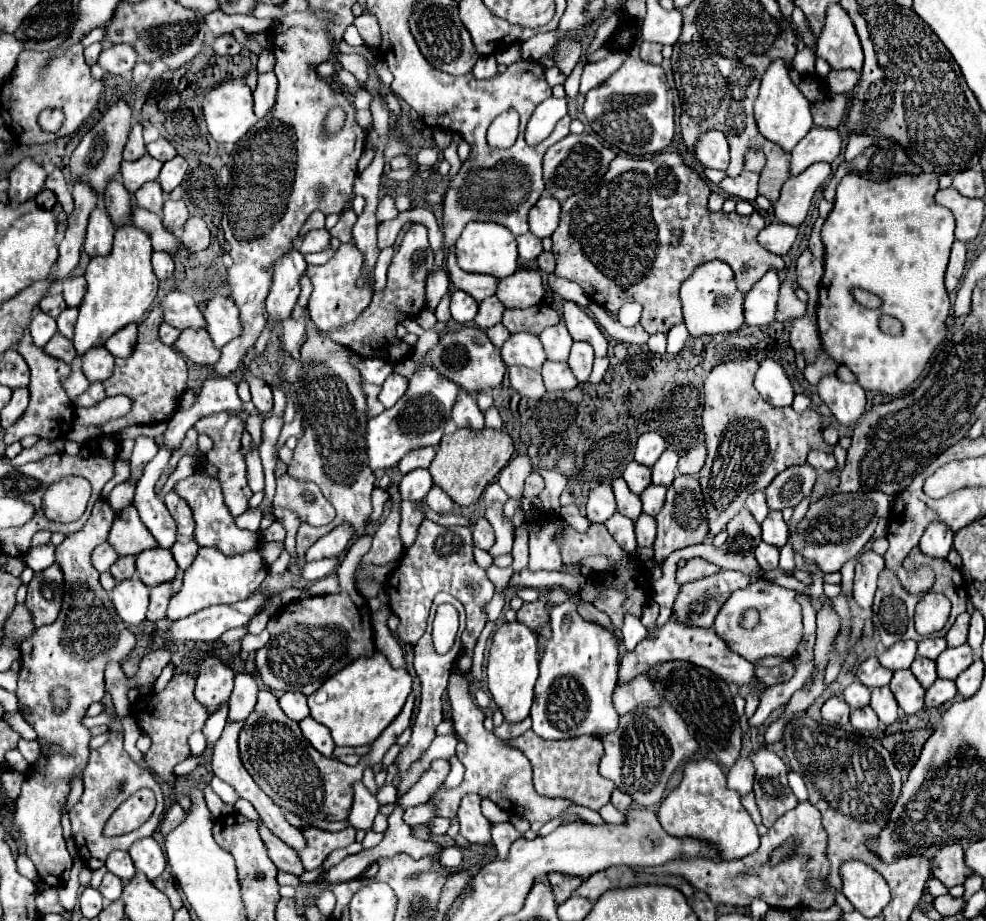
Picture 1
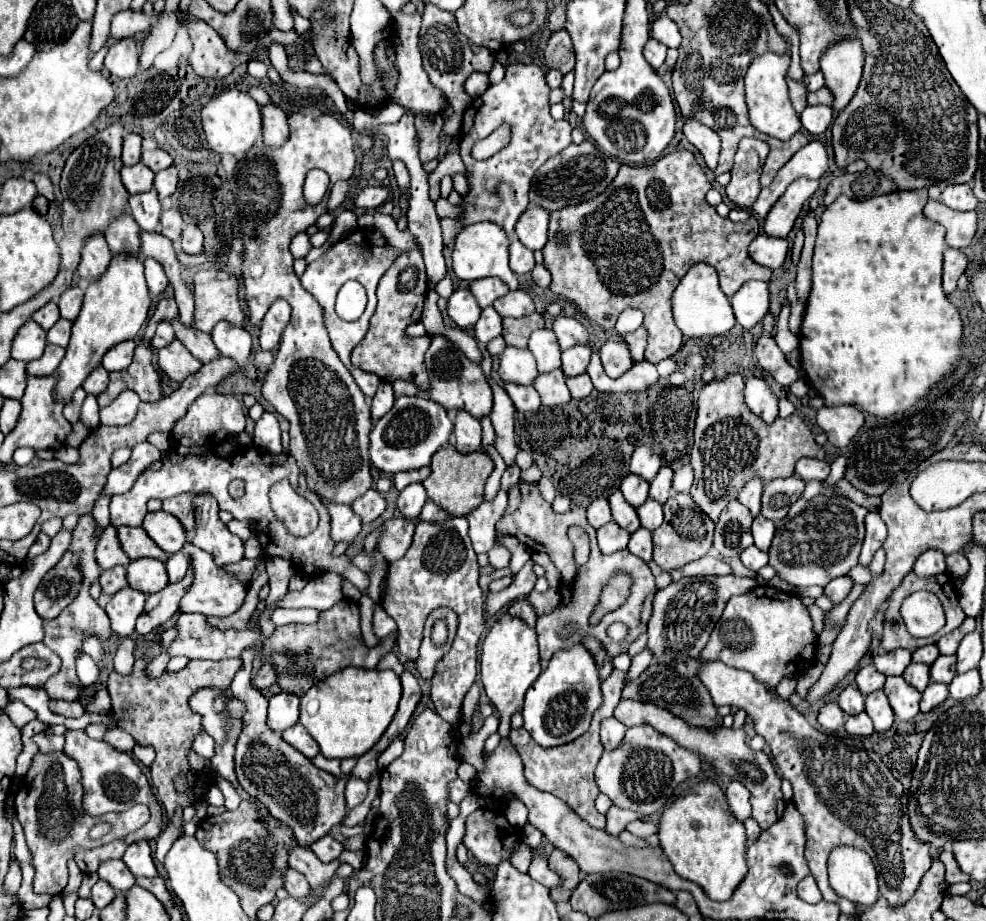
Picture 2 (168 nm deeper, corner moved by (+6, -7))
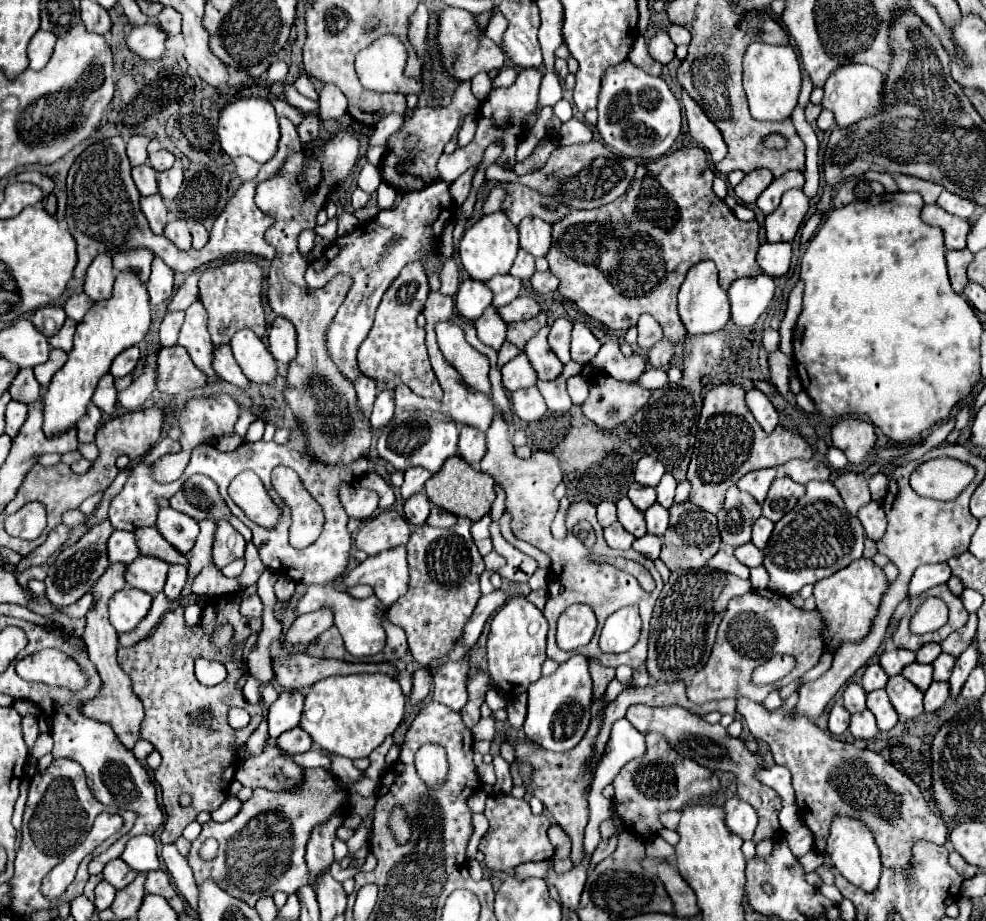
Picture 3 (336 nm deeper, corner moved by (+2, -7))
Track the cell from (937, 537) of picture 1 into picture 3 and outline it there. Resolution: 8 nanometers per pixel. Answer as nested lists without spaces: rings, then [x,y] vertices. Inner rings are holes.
[[[945,562],[919,566],[911,578],[911,584],[909,584],[909,598],[919,598],[929,588],[945,584],[949,578],[951,578],[951,568]]]

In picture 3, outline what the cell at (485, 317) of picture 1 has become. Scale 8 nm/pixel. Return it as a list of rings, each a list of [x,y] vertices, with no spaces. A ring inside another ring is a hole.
[[[489,306],[483,316],[479,316],[479,320],[473,320],[473,326],[477,330],[477,338],[493,348],[499,350],[501,344],[505,342],[505,334],[507,334],[507,324],[501,320],[501,316],[497,314],[497,310],[493,306]]]

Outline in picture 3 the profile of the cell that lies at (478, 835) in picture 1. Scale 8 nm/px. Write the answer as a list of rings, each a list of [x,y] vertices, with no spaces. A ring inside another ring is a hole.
[[[493,794],[487,798],[487,806],[485,806],[483,814],[489,820],[489,830],[483,834],[483,838],[479,842],[479,850],[485,854],[485,864],[491,870],[511,872],[525,860],[539,862],[539,860],[551,858],[555,854],[555,848],[551,848],[551,842],[547,840],[547,828],[551,826],[549,818],[545,814],[533,816],[533,812],[525,800],[517,800],[509,794]]]

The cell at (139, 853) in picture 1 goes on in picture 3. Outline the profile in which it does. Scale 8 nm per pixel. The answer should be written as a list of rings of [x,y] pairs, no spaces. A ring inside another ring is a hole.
[[[141,834],[141,836],[133,836],[121,858],[135,870],[135,872],[151,872],[159,868],[159,858],[157,858],[157,844],[153,840],[153,836],[149,834]]]

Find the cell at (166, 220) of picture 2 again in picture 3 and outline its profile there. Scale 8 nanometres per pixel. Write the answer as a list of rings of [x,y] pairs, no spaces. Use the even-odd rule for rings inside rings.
[[[177,220],[177,222],[169,222],[165,228],[165,236],[181,250],[189,250],[191,248],[191,234],[185,222]]]

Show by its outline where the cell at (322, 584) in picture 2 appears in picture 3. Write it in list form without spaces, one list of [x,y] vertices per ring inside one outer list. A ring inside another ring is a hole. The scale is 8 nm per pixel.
[[[391,548],[369,556],[365,562],[357,564],[349,576],[345,576],[347,588],[355,584],[369,584],[375,596],[389,608],[399,600],[409,588],[409,568],[407,568],[407,548]]]

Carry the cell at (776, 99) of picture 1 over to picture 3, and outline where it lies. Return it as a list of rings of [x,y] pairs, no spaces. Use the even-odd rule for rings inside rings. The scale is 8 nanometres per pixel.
[[[753,42],[743,56],[743,88],[749,98],[751,116],[755,120],[785,120],[791,116],[801,92],[801,68],[795,50],[787,46],[771,46]]]

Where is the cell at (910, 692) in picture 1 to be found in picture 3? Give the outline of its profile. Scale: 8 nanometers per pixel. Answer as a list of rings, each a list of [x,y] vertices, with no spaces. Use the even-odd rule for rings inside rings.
[[[901,674],[889,678],[887,686],[887,696],[895,708],[895,712],[901,718],[917,718],[923,712],[923,692],[915,688],[911,682],[907,682]]]

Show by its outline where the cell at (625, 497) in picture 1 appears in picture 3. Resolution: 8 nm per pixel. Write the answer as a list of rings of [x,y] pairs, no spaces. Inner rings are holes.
[[[627,496],[617,502],[617,516],[619,516],[621,526],[623,526],[627,532],[631,532],[635,538],[641,538],[641,536],[647,534],[643,512],[637,510]]]

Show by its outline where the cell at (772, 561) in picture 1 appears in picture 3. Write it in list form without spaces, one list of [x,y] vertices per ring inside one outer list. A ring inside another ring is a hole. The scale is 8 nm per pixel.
[[[751,542],[749,544],[741,544],[735,548],[735,558],[741,560],[741,564],[755,568],[763,564],[763,552],[759,548],[755,548]]]

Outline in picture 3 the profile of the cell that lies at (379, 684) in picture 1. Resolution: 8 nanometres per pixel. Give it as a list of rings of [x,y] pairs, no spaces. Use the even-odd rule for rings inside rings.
[[[349,674],[317,682],[305,696],[300,726],[325,752],[345,758],[367,758],[403,720],[405,696],[397,680],[387,674]]]

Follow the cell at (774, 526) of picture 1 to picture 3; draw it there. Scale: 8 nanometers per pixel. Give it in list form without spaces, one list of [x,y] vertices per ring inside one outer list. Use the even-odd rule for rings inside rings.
[[[761,516],[761,518],[755,520],[755,524],[753,524],[753,540],[751,540],[751,542],[753,542],[759,550],[763,550],[763,546],[767,544],[771,532],[773,532],[773,522]]]

